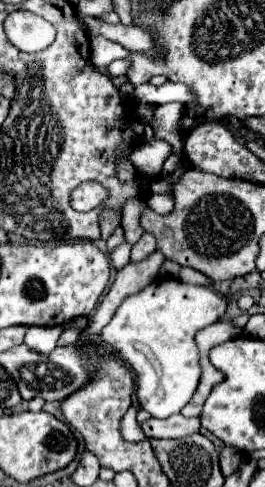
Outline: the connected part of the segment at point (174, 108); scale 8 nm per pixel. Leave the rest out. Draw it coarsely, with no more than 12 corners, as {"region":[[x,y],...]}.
{"region":[[180,103],[158,107],[150,123],[158,139],[182,153],[186,135],[176,133]]}

